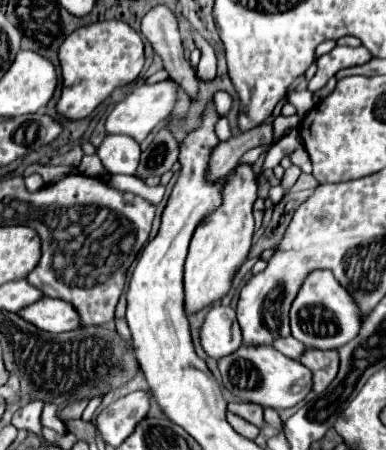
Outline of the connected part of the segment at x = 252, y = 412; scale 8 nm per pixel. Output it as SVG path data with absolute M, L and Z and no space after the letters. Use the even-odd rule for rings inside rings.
M234 402L234 404L228 404L228 410L242 416L244 420L256 424L258 428L262 428L264 424L264 418L262 418L262 406L258 404L250 404L250 402Z

